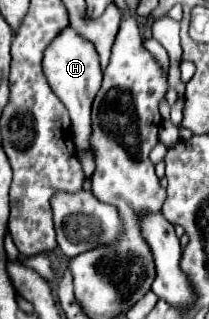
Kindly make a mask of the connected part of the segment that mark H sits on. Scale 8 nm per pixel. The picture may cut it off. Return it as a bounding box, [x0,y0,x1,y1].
[43,27,101,149]

